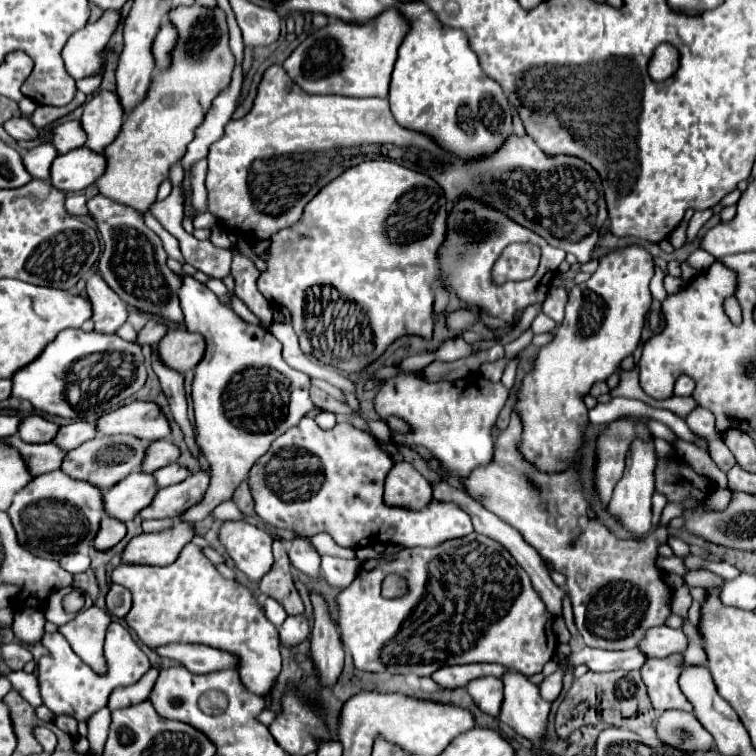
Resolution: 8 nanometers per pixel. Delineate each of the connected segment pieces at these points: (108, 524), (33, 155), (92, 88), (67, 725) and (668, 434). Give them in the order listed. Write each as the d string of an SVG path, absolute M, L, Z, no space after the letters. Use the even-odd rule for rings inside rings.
M104 517L104 521L100 521L100 533L96 533L92 547L98 551L108 551L110 547L114 547L122 537L126 535L126 525L112 519L112 517Z
M42 143L38 147L32 147L24 153L22 161L24 161L24 167L28 169L28 173L34 177L34 179L44 179L48 181L50 179L50 165L52 161L58 157L56 149L50 145L50 143Z
M102 63L102 69L90 77L84 77L84 79L78 79L76 81L76 87L78 91L86 93L86 95L92 95L100 89L100 83L102 83L102 75L104 75L104 63Z
M60 715L54 719L54 723L68 735L77 735L78 721L74 717L66 717L66 715Z
M650 419L650 421L648 421L648 429L650 429L650 433L652 433L654 437L662 437L662 439L666 439L666 441L674 441L674 439L676 439L676 435L674 435L664 423L660 423L660 421Z

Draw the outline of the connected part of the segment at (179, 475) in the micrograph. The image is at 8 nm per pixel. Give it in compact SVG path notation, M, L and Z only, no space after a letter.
M178 463L166 465L166 467L158 469L156 473L152 473L152 477L154 477L154 481L156 481L158 487L168 487L168 485L174 485L178 481L184 481L188 475L190 473L184 467L180 467Z

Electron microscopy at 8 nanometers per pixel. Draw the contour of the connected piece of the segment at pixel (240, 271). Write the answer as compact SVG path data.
M232 249L232 277L236 279L236 289L234 293L246 303L246 307L260 319L264 327L272 323L274 309L272 305L262 297L262 293L256 289L256 279L260 271L254 267L254 261L248 257L242 257L236 249Z

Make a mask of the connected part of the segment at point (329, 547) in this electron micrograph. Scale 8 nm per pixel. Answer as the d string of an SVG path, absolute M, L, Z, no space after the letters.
M318 533L318 537L312 537L312 543L314 543L314 547L316 547L316 551L320 555L334 555L334 557L344 557L344 559L356 559L356 551L354 549L338 547L336 541L332 541L332 537L328 537L328 533Z

